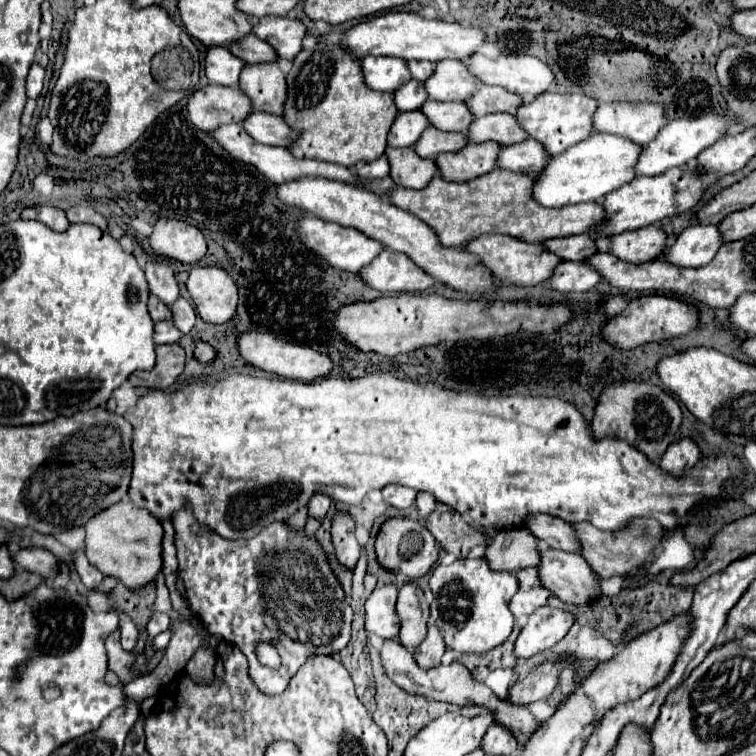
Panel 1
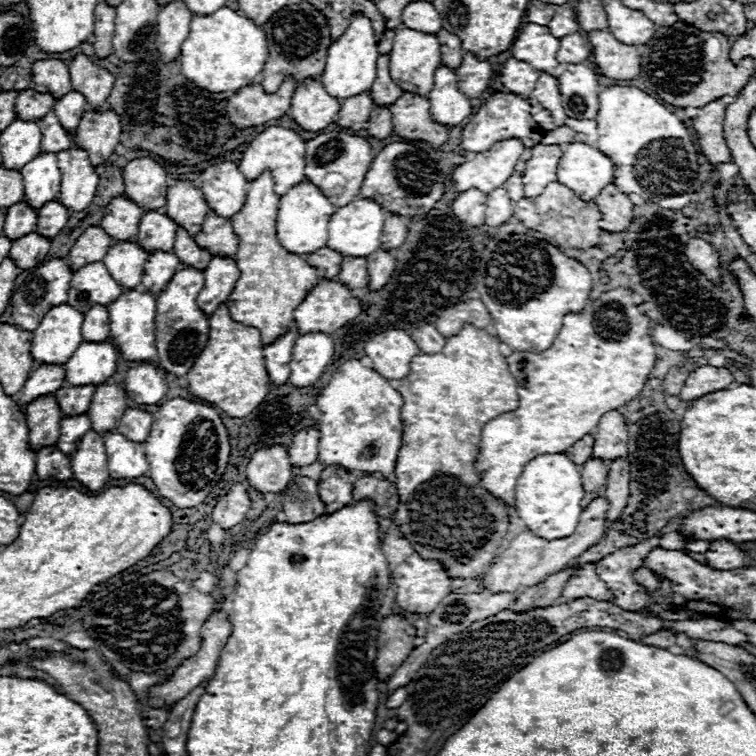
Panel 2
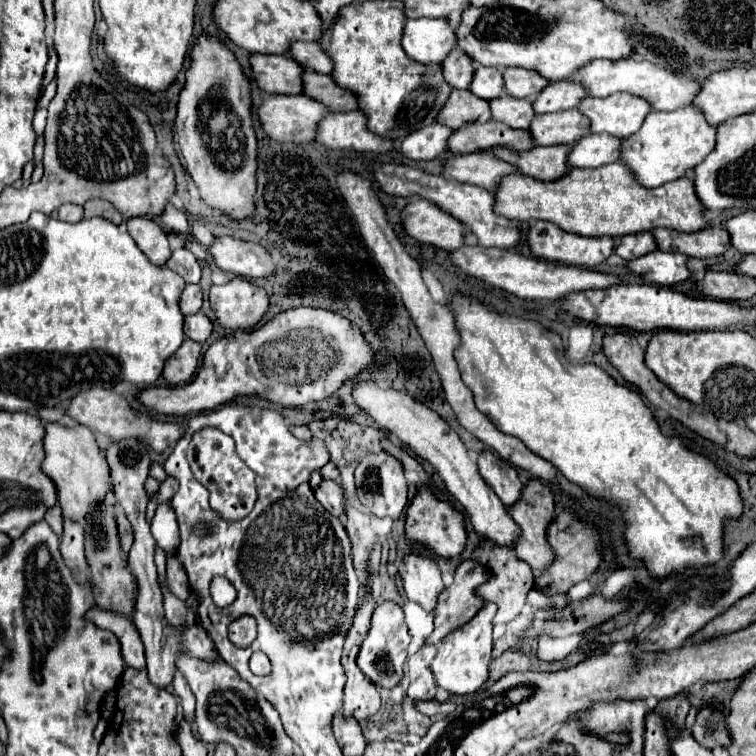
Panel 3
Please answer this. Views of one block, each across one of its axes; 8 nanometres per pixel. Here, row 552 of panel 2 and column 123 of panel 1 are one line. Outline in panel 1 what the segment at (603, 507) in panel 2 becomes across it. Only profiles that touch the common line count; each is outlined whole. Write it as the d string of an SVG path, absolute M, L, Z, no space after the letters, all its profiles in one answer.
M116 502L100 510L84 526L86 530L86 556L104 576L114 576L126 582L128 588L138 588L152 582L162 570L162 526L150 512L138 508L134 502Z

